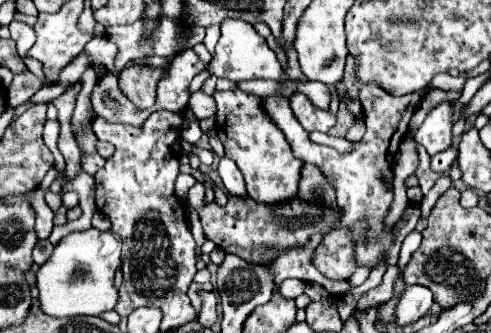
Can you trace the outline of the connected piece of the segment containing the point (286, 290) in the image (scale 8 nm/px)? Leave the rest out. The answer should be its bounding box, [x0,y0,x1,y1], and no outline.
[278,278,306,300]

